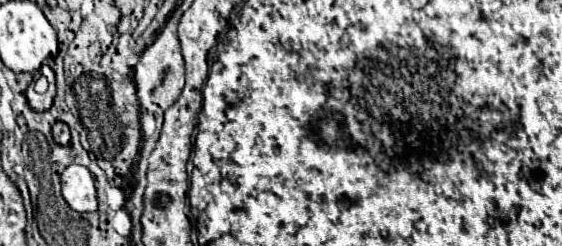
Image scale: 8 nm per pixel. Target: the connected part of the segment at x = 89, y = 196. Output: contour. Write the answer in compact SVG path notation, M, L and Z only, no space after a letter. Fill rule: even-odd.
M71 164L61 174L63 198L77 212L93 212L97 208L97 192L93 176L85 166Z

